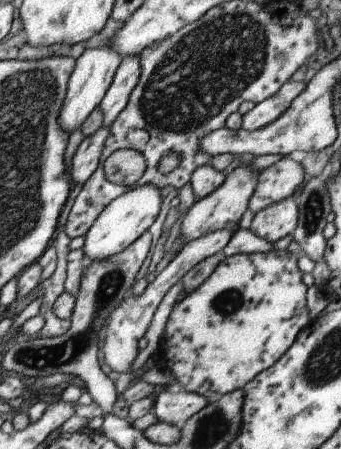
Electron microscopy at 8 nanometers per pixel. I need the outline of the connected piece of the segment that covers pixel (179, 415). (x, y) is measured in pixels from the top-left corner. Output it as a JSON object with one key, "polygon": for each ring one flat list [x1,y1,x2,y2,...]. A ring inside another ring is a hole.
{"polygon":[[181,388,165,390,154,400,154,415,160,422,175,425,186,421,207,403,208,401,198,393,188,393]]}

